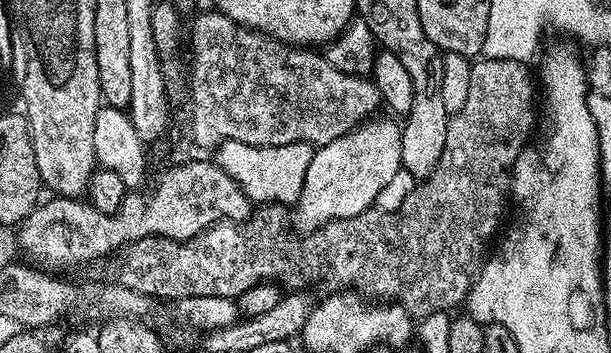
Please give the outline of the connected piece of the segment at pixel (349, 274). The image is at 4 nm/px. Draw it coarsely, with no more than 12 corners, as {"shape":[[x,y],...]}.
{"shape":[[515,57],[472,61],[398,211],[288,233],[285,206],[138,239],[119,284],[235,299],[325,277],[413,319],[463,306],[538,125]]}

